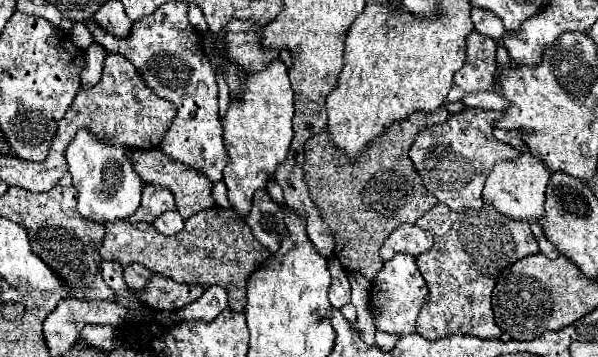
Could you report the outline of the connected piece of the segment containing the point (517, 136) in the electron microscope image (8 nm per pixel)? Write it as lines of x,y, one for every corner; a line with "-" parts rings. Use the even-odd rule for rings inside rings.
495,128
493,134
495,134
497,140
501,140
501,142
505,142
505,144
509,144
509,146
513,146
513,148
517,148
517,150
525,150
523,132
519,132
519,130
501,130
501,128

